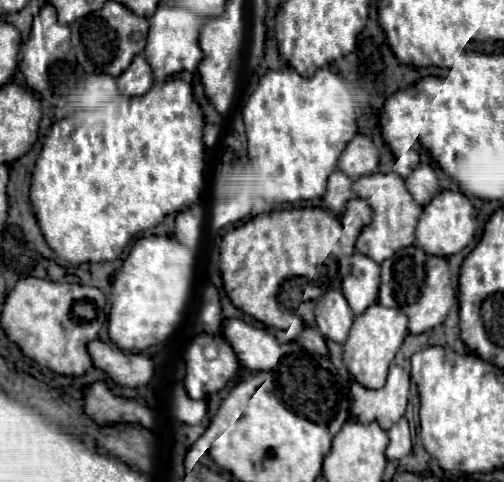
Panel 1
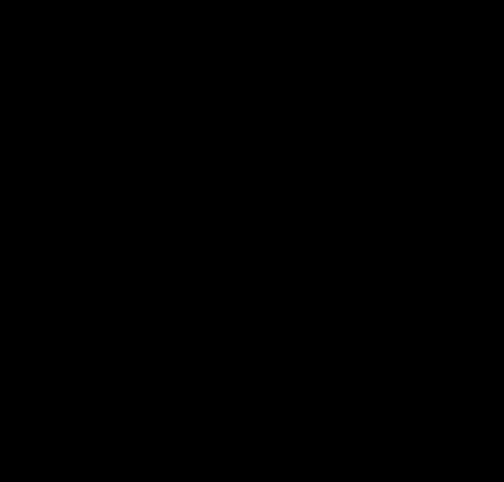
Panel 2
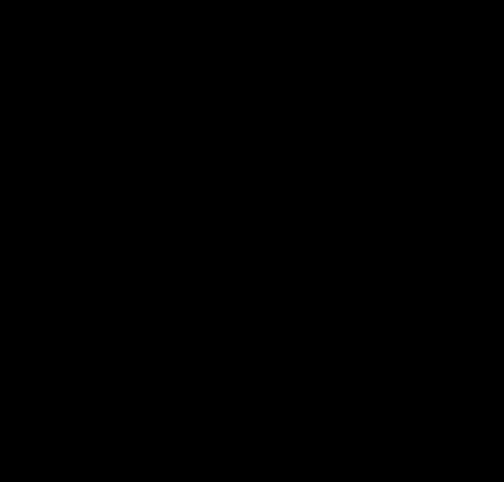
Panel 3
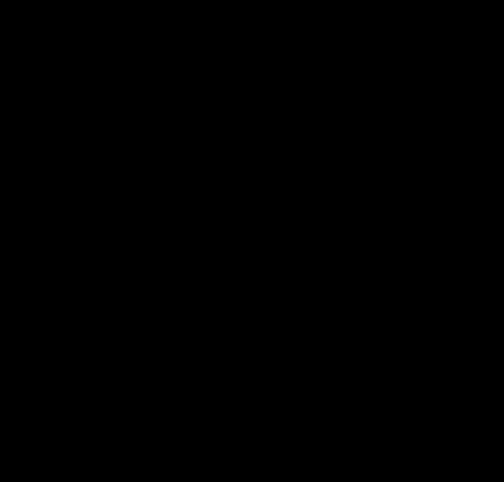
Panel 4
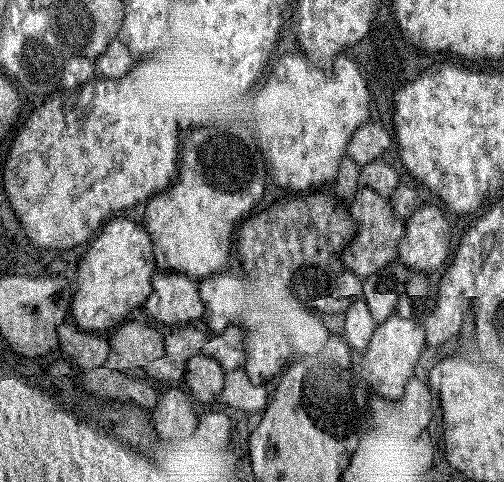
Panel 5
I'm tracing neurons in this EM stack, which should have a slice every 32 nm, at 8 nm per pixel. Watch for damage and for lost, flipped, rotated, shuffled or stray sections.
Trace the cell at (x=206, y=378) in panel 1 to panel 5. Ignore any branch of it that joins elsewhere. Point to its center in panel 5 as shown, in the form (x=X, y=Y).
(x=268, y=349)

